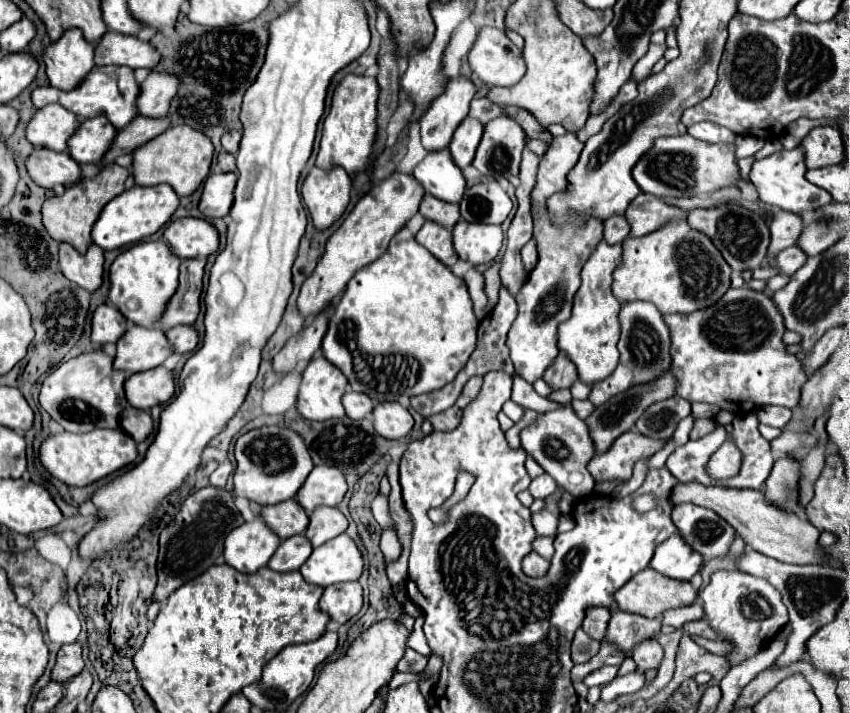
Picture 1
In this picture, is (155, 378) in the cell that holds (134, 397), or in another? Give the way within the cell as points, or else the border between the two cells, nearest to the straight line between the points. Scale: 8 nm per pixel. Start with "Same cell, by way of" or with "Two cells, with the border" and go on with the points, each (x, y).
Same cell, by way of (146, 390)

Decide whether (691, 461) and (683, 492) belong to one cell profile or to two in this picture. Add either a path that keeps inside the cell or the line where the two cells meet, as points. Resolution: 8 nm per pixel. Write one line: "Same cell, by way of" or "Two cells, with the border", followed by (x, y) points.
Two cells, with the border (679, 482), (696, 482), (707, 486), (717, 486), (719, 484)

